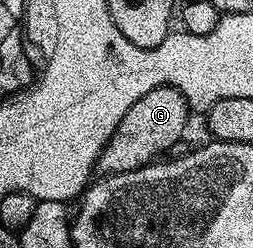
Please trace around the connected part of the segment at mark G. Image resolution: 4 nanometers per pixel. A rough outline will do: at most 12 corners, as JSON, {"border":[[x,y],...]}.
{"border":[[144,93],[100,153],[107,176],[150,166],[181,141],[190,106]]}

